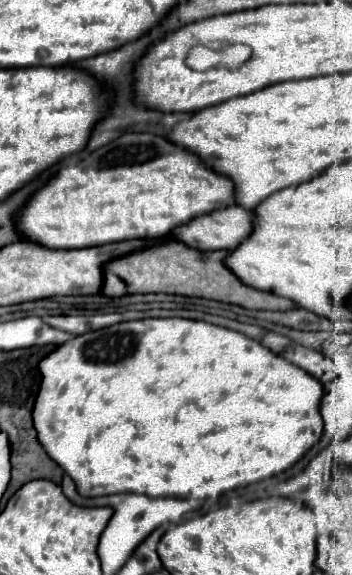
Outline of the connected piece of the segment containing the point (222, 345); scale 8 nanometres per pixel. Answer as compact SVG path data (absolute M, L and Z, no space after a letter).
M140 319L118 323L100 331L90 331L78 335L64 345L60 345L54 353L40 361L42 385L34 405L34 427L38 431L38 439L46 453L76 481L78 493L84 497L112 495L112 493L130 493L128 489L136 489L134 493L142 493L148 497L194 497L194 499L216 499L228 491L264 481L272 475L278 475L298 463L320 439L322 439L322 415L320 415L320 399L322 399L322 383L310 373L290 365L282 355L272 353L260 341L246 337L240 331L232 331L226 327L218 327L206 321L192 319Z

